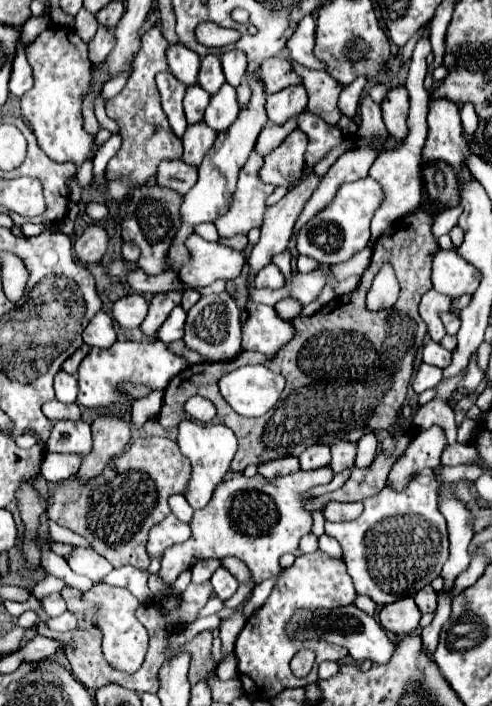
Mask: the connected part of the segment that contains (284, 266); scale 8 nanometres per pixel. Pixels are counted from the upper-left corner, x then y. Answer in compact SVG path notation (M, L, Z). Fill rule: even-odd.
M285 251L285 253L273 257L273 263L279 267L279 271L283 273L285 279L291 277L291 265L289 265L289 261L291 261L291 253L289 253L289 251Z

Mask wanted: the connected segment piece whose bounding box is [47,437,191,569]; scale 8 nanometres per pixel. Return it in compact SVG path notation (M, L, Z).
M141 437L137 439L125 453L113 457L101 475L93 477L93 479L79 479L77 475L65 481L65 505L57 505L53 503L55 497L61 499L59 493L51 495L51 503L47 507L47 515L51 521L55 521L57 525L63 525L67 529L71 529L73 533L81 535L83 539L87 539L91 543L91 547L105 557L113 567L123 567L123 565L133 565L139 569L147 569L149 567L149 553L147 553L147 535L149 529L155 527L157 523L161 523L171 511L167 505L169 495L173 493L183 493L185 485L189 481L189 473L191 473L191 465L189 459L179 451L179 445L171 439L165 437Z

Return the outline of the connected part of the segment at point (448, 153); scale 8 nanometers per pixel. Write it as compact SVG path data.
M437 97L429 101L429 135L423 149L423 161L443 159L455 173L465 165L465 151L469 151L461 135L459 109L447 97Z

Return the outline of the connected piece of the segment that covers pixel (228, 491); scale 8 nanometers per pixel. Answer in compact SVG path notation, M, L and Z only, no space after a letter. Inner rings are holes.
M327 465L313 471L299 469L297 473L275 479L265 479L259 475L247 479L245 475L237 475L229 481L219 483L207 507L195 511L191 519L191 537L165 551L159 575L167 585L171 585L177 575L189 569L193 563L201 559L223 559L227 555L241 559L249 567L255 583L277 575L281 571L281 555L303 555L299 551L299 539L307 535L313 525L313 517L303 509L303 501L299 499L299 495L315 485L325 485L331 479L333 469Z

